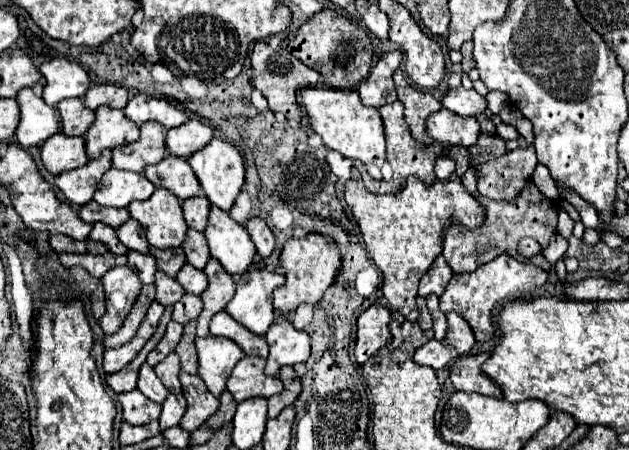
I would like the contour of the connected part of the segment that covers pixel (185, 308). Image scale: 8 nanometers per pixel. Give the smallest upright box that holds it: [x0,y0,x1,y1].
[173,294,201,324]

